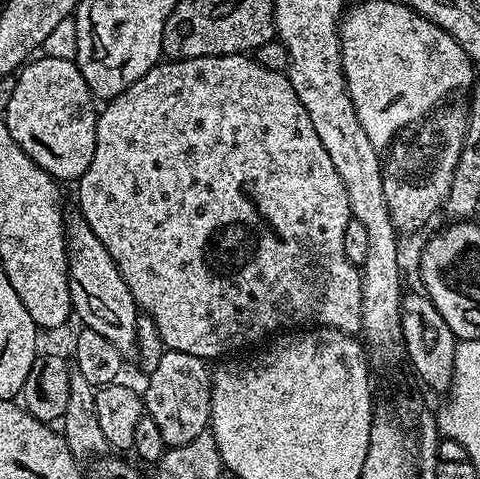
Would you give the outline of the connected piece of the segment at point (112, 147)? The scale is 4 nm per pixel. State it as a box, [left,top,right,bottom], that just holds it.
[75,54,361,362]

